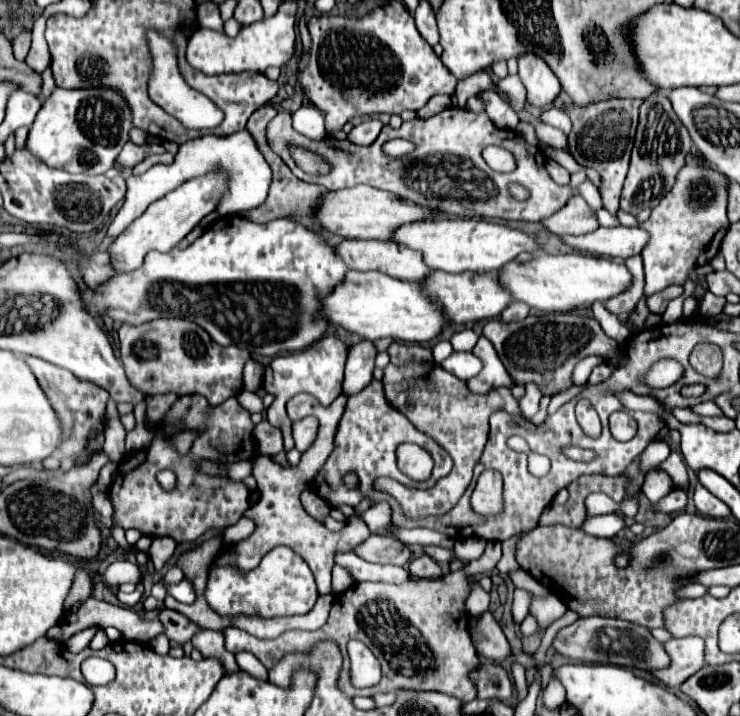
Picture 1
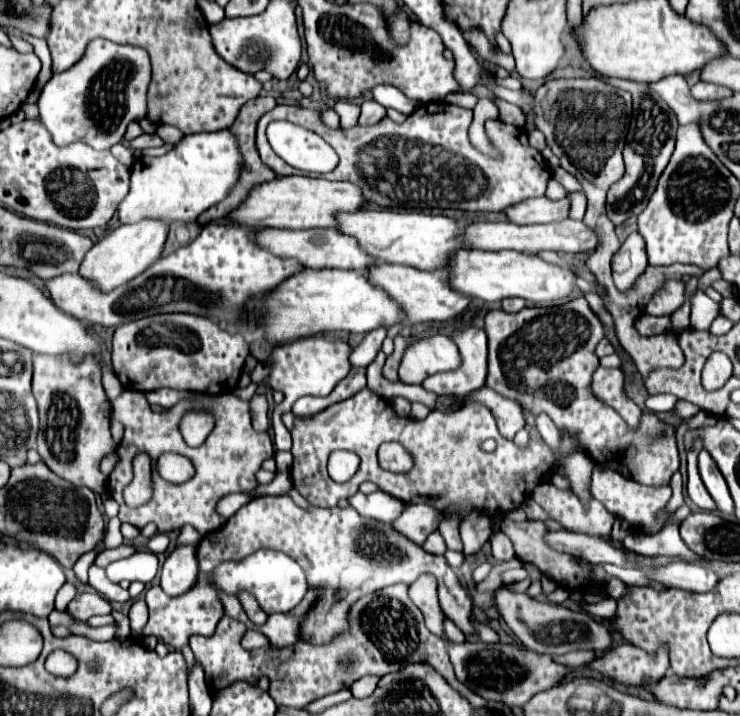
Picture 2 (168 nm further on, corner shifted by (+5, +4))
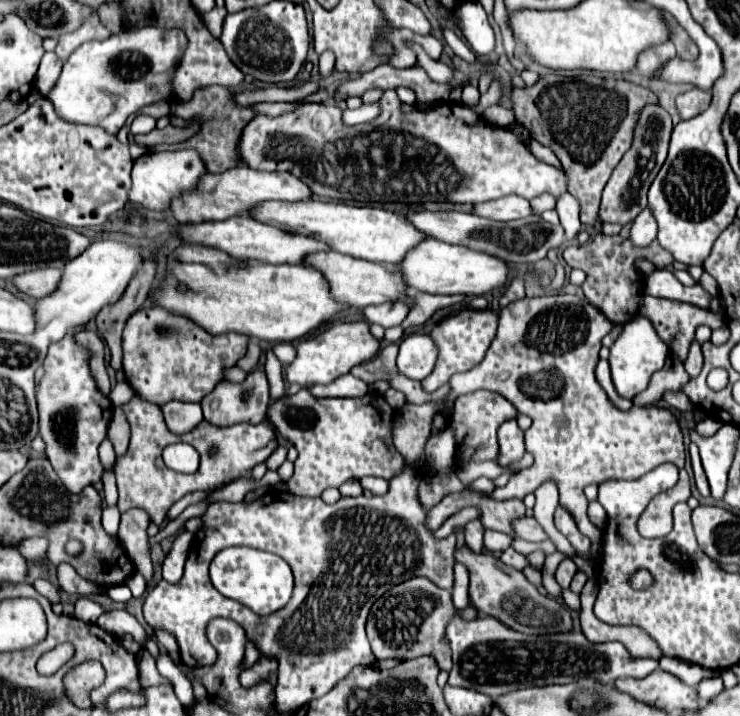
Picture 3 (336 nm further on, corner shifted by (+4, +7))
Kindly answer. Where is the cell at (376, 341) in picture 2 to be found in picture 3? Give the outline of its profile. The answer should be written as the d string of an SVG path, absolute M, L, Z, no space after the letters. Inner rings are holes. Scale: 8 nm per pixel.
M392 300L386 304L378 306L366 306L364 316L370 324L380 324L380 326L398 326L402 320L408 316L410 306L404 300Z

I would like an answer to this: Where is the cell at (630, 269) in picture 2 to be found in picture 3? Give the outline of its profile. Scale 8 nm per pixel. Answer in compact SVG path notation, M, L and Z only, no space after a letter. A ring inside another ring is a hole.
M646 206L632 222L630 240L634 242L634 246L648 246L654 238L656 238L656 222L650 212L650 206Z

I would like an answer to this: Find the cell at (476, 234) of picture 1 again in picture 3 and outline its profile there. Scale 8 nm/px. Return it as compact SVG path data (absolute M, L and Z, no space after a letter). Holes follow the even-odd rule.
M302 200L302 202L266 202L254 212L248 212L250 218L266 222L270 226L282 228L284 232L302 232L306 236L320 238L324 244L330 244L332 250L350 254L352 258L362 258L378 264L398 264L404 254L422 242L426 236L406 222L404 216L388 212L377 206L356 206L346 202L322 202L322 200Z

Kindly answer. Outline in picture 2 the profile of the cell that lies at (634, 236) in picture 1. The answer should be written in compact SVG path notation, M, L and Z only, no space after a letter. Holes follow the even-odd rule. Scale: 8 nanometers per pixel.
M565 219L549 225L515 225L515 223L473 223L465 231L469 243L475 249L485 251L501 251L501 249L515 249L521 253L535 255L537 251L559 251L559 253L583 253L583 251L595 251L599 247L599 237L593 229L585 227L583 221Z

